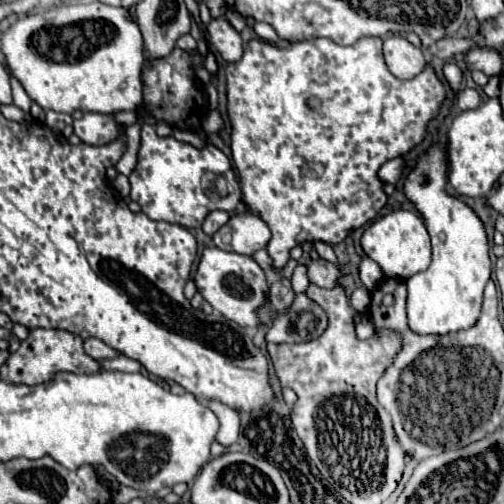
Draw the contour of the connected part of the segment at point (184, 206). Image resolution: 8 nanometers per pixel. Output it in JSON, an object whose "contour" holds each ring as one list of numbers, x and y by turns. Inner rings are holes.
{"contour":[[143,124,141,126,141,148,135,170,129,174,131,182,131,200,141,206,141,210,153,218,153,220,165,220,171,224,179,224,185,228,201,228,205,216,211,210,235,210,241,202,241,190,237,176,233,172,233,166,229,158,217,150,213,144,207,144,203,150,197,150,189,144,177,142,173,136,159,138,153,130,153,126]]}

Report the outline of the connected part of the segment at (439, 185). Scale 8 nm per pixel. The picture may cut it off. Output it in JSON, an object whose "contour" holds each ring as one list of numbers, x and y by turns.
{"contour":[[433,146,427,154,419,156,417,166,405,176,405,196,417,206,419,214,423,216,429,236,431,236,431,244,433,244,433,260,431,260,429,268,405,280,409,328,419,336,429,336,429,334,445,336,449,332,459,332,459,330,467,330,467,328,475,326,479,320,479,314,481,314,483,288,491,276,489,246,487,246,483,222,477,218,477,214,467,204,463,204,461,200,457,200,445,192,445,186,447,186,445,170,447,170,445,148]]}

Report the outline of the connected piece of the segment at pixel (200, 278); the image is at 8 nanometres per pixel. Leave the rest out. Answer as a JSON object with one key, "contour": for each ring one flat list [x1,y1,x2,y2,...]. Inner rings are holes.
{"contour":[[205,248,193,276,197,292,213,306,213,310,221,312,225,318,255,328,257,324,269,320,269,308,265,306,265,292,269,290,269,282,265,272,251,260,249,256,241,256,235,252,225,252,221,248]]}

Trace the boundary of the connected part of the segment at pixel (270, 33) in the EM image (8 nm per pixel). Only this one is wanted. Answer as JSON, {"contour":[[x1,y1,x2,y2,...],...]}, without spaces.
{"contour":[[257,22,254,25,254,31,261,39,271,43,277,42,279,39,274,29,269,24,264,22]]}

